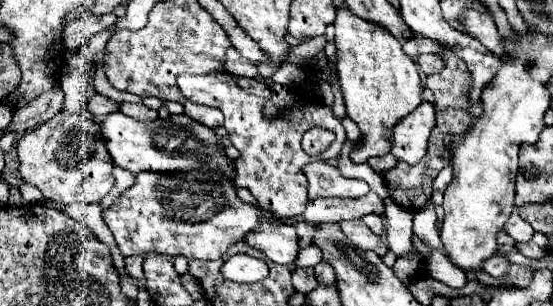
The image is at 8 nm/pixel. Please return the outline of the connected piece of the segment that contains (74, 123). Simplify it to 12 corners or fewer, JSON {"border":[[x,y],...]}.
{"border":[[87,109],[57,113],[17,145],[47,201],[99,203],[113,161]]}

